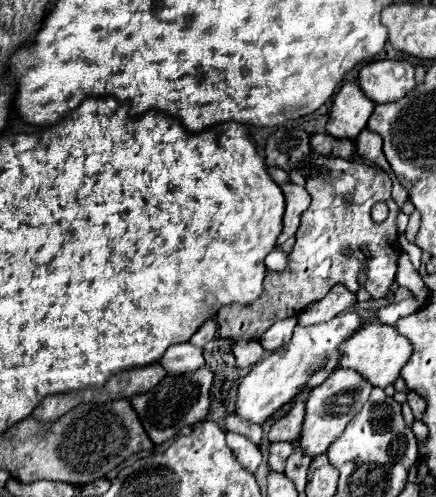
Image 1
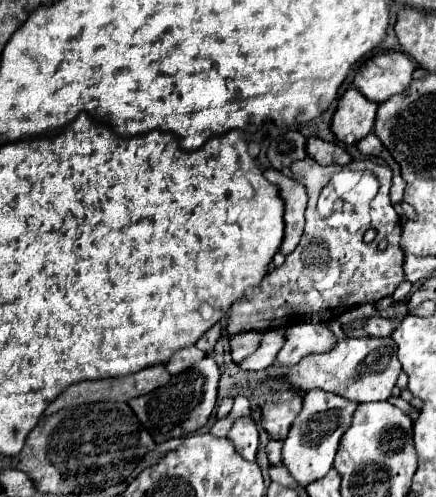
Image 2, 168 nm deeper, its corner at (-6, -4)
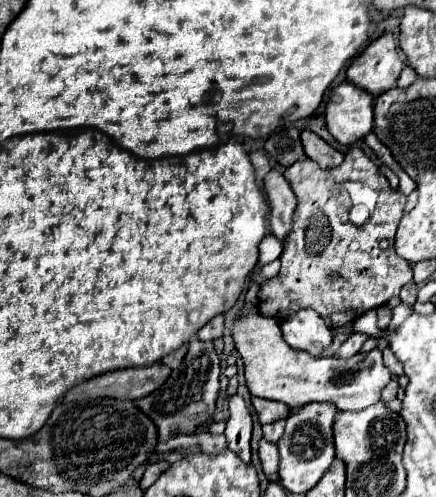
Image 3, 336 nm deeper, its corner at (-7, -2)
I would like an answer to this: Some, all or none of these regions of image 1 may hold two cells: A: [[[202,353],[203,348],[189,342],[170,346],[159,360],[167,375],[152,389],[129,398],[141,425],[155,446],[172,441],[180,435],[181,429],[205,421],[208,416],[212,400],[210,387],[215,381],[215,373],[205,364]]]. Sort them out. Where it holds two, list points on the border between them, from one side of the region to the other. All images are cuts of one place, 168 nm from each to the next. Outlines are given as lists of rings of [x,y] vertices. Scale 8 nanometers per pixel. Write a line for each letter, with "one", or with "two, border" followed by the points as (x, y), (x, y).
A: two, border (205, 364), (189, 372), (167, 374)

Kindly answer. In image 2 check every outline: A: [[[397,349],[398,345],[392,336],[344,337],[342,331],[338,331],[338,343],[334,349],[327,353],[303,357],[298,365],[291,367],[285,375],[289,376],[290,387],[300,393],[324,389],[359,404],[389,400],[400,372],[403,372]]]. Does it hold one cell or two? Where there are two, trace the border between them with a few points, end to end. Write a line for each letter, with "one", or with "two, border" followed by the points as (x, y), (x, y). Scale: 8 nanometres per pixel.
A: one

